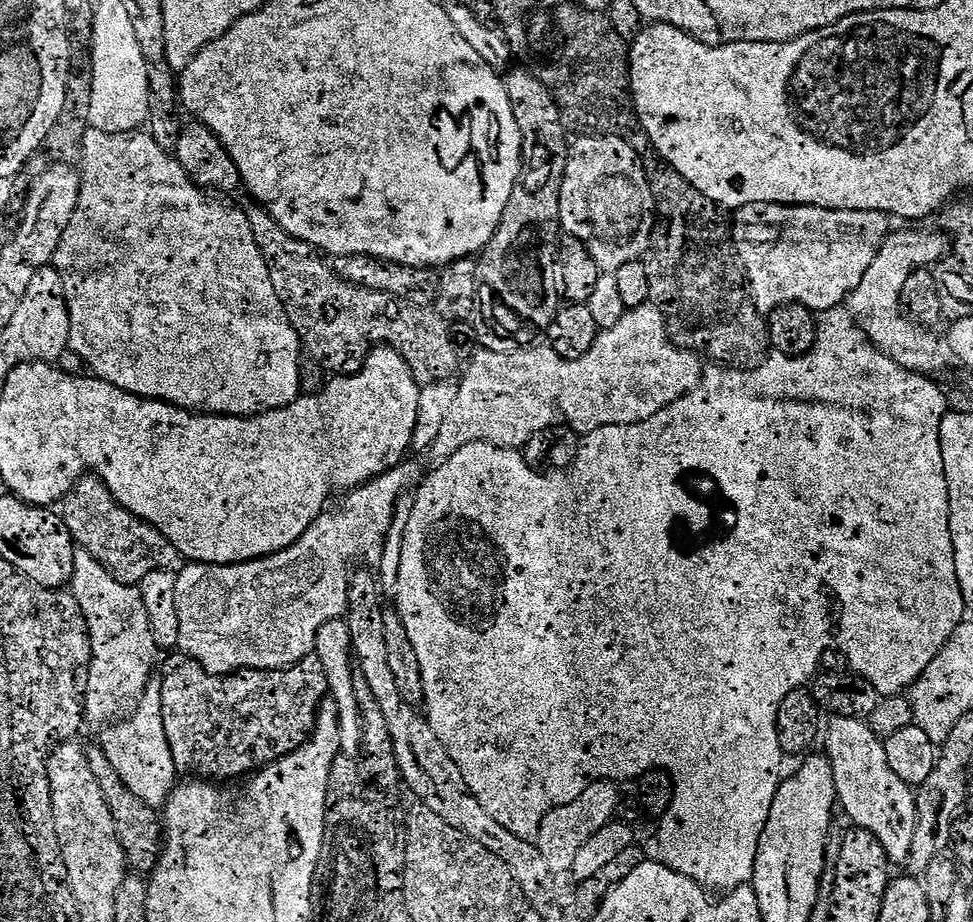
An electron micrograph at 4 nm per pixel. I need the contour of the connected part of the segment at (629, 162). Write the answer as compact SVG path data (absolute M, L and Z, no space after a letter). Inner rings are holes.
M580 134L571 141L570 155L566 162L566 174L560 191L560 227L567 235L578 238L584 249L598 262L601 273L614 274L626 262L641 259L652 247L652 233L658 223L656 199L649 186L644 161L636 149L621 136Z

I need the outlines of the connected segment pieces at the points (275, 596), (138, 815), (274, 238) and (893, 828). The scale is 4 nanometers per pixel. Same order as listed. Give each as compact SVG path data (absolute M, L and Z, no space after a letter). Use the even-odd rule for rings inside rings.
M405 462L391 468L386 474L374 477L367 484L351 489L345 495L348 497L344 500L344 512L321 512L319 518L308 527L306 534L298 538L298 542L261 560L247 560L241 564L185 563L176 577L179 651L197 660L207 672L215 676L231 676L245 672L248 668L290 668L313 655L322 626L341 619L348 611L348 556L356 556L360 552L366 563L379 565L382 550L386 546L386 534L390 534L400 497L405 495L406 490L417 487L421 479L419 476L419 466ZM188 626L216 626L216 630L192 630Z
M102 748L89 749L88 761L94 776L102 788L103 797L110 806L111 816L115 820L116 832L122 842L124 856L128 860L129 867L138 874L150 874L157 867L160 855L163 852L163 821L157 809L142 802L140 798L122 782L118 772L111 766Z
M255 202L249 205L244 208L244 213L250 222L250 230L254 230L254 242L258 242L258 246L264 250L266 266L270 270L270 282L274 282L274 294L278 294L294 330L300 335L303 351L307 355L309 352L322 367L329 368L332 374L340 374L347 369L344 367L347 366L348 360L354 359L355 356L363 357L373 346L387 345L402 354L414 374L416 383L421 386L452 380L457 375L461 367L461 353L450 338L449 321L440 317L439 312L432 308L419 308L408 304L399 296L348 284L341 276L337 276L329 265L328 268L324 265L325 257L317 249L311 248L306 242L296 240L286 230L282 230L263 206Z
M832 716L829 721L822 736L822 745L824 744L823 751L834 770L834 786L839 807L844 807L845 814L852 819L851 823L855 827L870 830L870 834L878 838L882 850L893 865L903 865L914 846L916 833L916 794L913 785L902 782L902 778L898 778L894 770L890 770L890 762L886 762L884 740L876 736L868 722L841 716Z

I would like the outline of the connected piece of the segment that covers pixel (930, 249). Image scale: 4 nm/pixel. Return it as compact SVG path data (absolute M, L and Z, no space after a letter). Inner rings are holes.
M908 226L905 228L908 228L905 232L893 231L885 238L884 245L878 250L874 262L870 262L870 270L866 270L866 278L862 278L860 285L851 294L850 311L862 325L865 334L868 335L868 339L887 354L890 359L898 362L911 372L932 374L932 371L936 368L936 363L940 360L941 337L939 340L934 334L935 331L929 330L927 327L914 326L913 321L907 315L902 314L900 289L902 278L909 276L916 268L920 268L920 248L924 248L924 252L928 252L928 256L924 256L924 260L930 260L933 264L945 259L944 244L946 248L946 236L940 230L927 232L924 226Z

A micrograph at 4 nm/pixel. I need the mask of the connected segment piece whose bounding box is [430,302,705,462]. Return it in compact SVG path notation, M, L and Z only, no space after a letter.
M649 302L625 311L624 317L614 326L603 329L594 346L582 358L567 360L554 349L545 347L541 352L519 354L480 352L463 369L459 377L458 398L444 420L442 430L430 449L437 461L448 460L462 446L493 444L499 448L523 449L524 445L547 428L572 428L578 434L587 434L605 426L637 424L654 418L654 414L670 406L679 396L685 396L700 385L705 365L695 352L679 348L668 338L664 315Z

